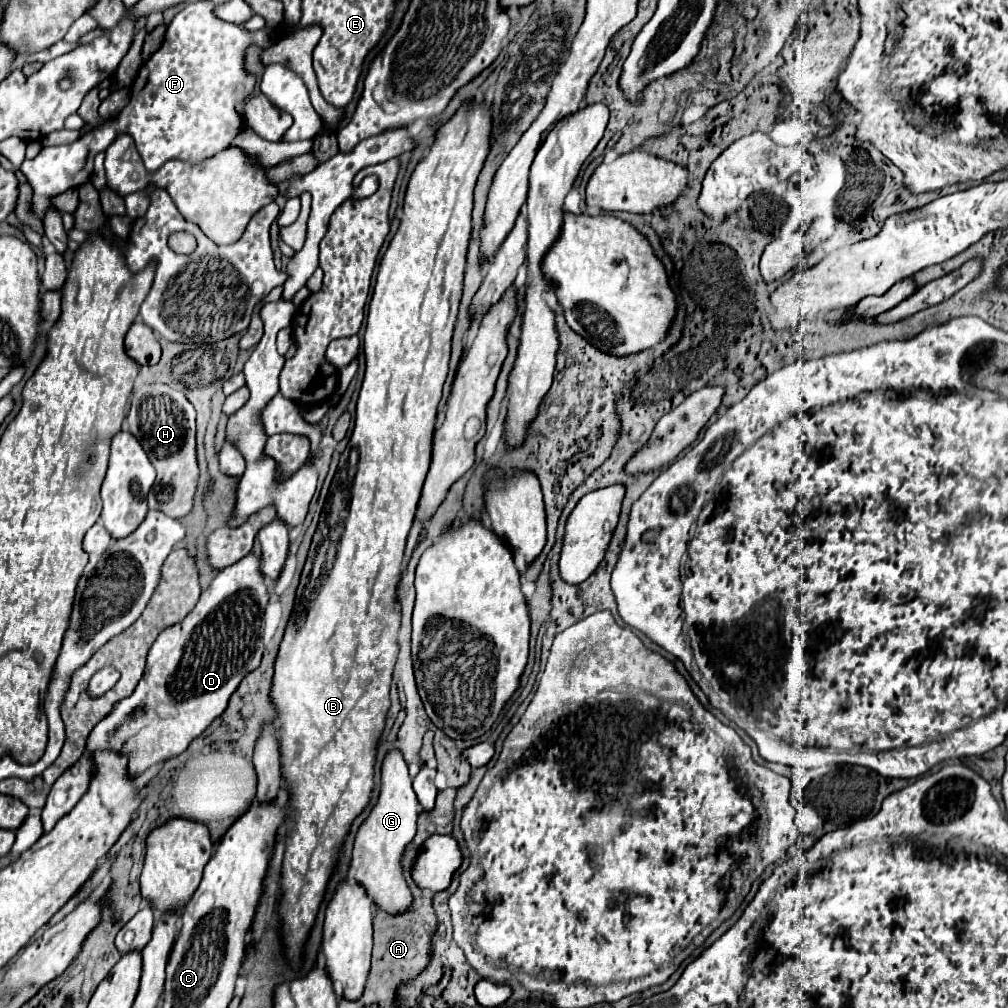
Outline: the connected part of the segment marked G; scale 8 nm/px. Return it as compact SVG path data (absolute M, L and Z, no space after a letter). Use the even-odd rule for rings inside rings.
M399 749L387 751L381 765L381 793L355 835L353 859L349 865L351 879L359 881L373 901L387 913L403 913L411 905L411 891L401 875L401 853L415 835L415 823L419 815L419 801L411 787L411 775L403 753Z

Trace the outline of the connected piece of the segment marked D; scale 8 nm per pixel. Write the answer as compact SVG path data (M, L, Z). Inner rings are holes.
M249 553L231 567L221 569L187 619L159 633L135 691L115 703L111 713L95 725L85 753L53 783L41 815L43 833L49 833L85 795L95 775L93 757L97 751L117 751L127 757L127 775L135 779L151 765L183 753L225 711L231 693L249 671L259 667L265 651L263 611L267 605L267 587L259 573L259 563L259 557ZM159 705L167 705L167 717L161 717Z

